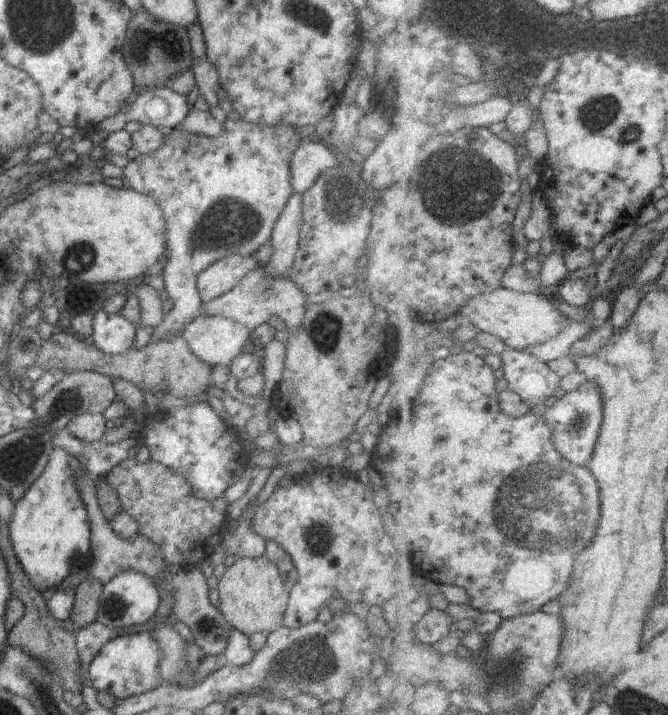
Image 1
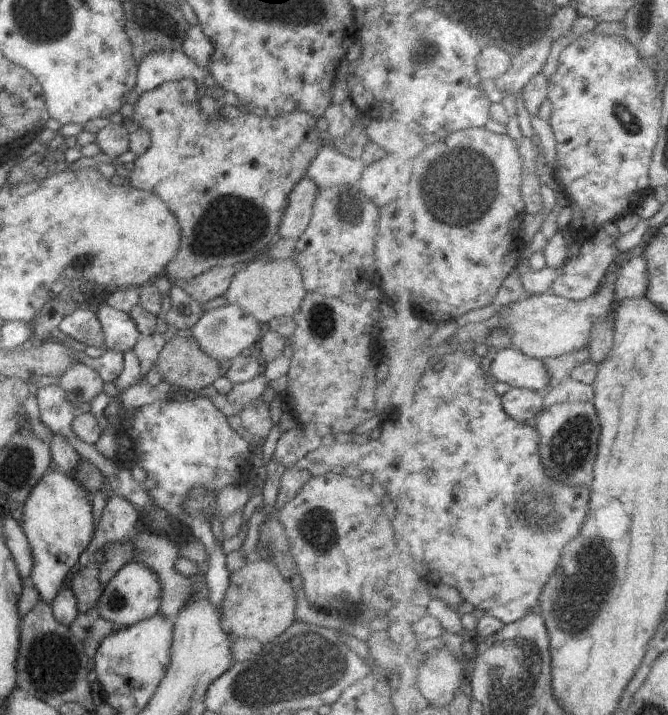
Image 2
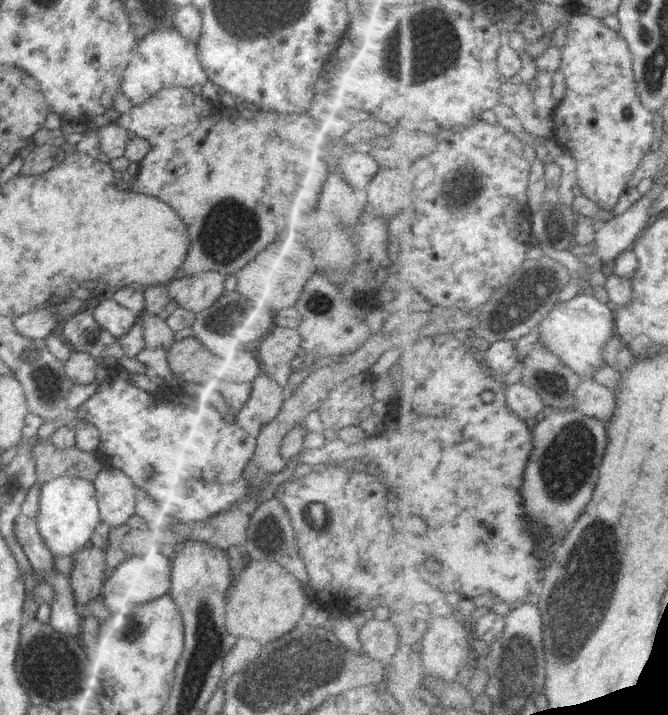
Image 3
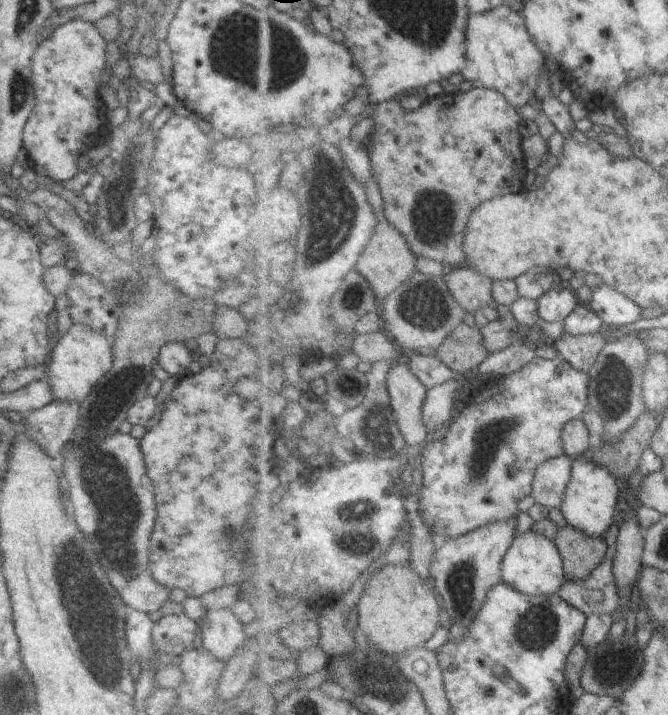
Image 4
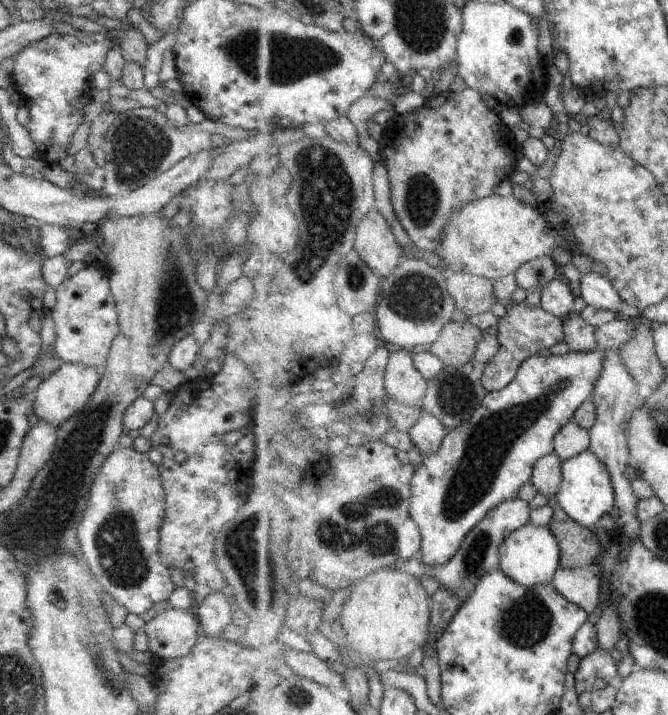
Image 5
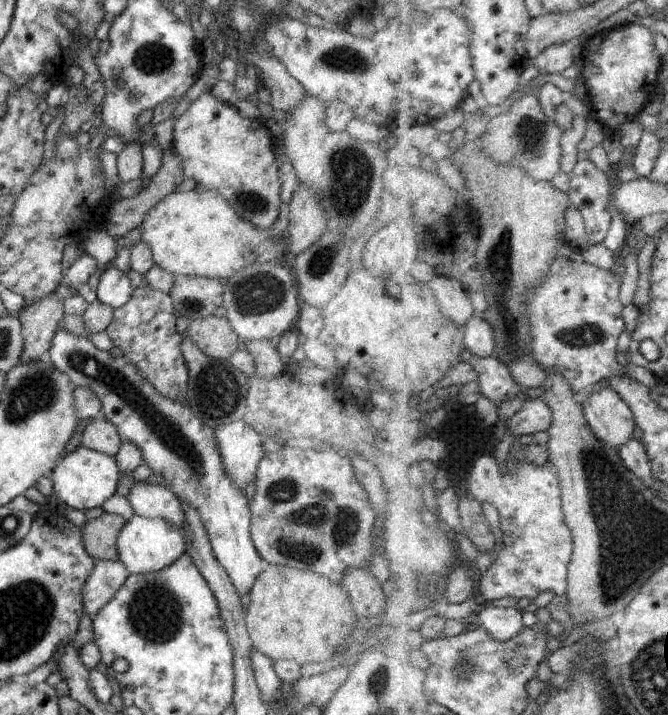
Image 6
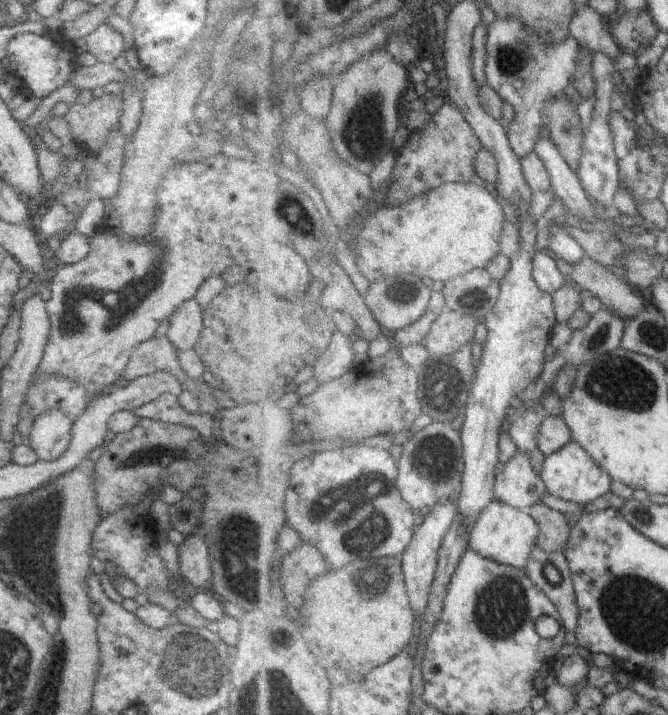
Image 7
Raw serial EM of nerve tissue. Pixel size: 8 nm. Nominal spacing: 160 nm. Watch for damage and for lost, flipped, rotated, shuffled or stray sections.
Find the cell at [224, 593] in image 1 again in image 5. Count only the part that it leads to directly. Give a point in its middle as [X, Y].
[388, 614]

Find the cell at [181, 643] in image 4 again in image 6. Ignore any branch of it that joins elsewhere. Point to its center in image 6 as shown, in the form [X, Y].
[504, 623]

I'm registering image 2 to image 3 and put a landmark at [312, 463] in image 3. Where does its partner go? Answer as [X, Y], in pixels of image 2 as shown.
[310, 467]

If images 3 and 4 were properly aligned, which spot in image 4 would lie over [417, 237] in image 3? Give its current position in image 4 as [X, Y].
[252, 241]

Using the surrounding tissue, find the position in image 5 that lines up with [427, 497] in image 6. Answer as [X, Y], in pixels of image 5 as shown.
[240, 497]

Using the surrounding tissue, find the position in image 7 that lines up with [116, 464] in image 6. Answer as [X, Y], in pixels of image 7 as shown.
[551, 464]

